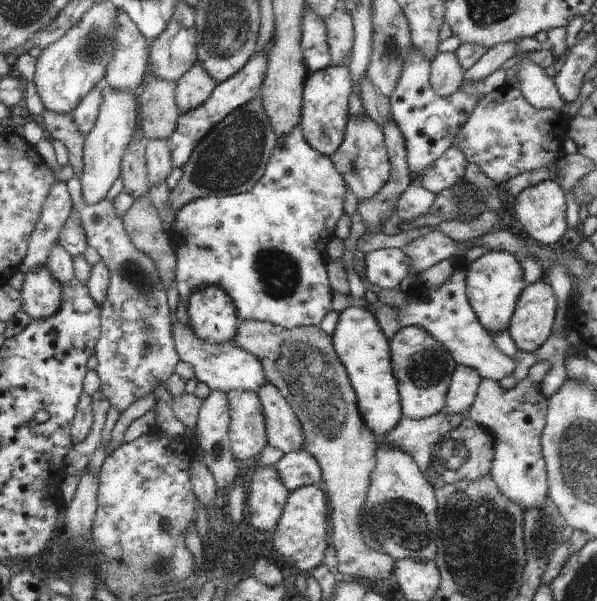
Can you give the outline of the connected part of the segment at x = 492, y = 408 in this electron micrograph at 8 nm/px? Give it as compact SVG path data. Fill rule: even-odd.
M530 377L524 378L518 382L511 390L505 390L500 387L498 382L490 379L482 378L478 386L477 396L472 407L466 413L472 421L476 421L480 427L484 427L486 431L490 431L490 435L494 437L494 461L492 461L492 469L489 471L496 483L496 487L512 501L516 501L520 505L522 511L530 511L544 507L546 503L547 492L547 473L541 449L541 433L545 425L545 417L547 413L548 398L542 393L539 383L532 381Z

